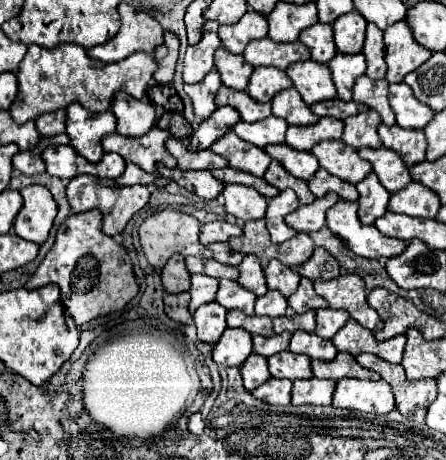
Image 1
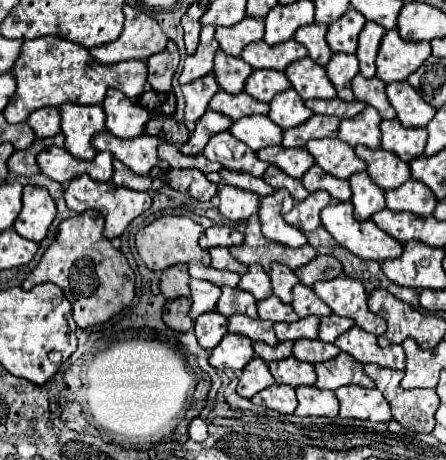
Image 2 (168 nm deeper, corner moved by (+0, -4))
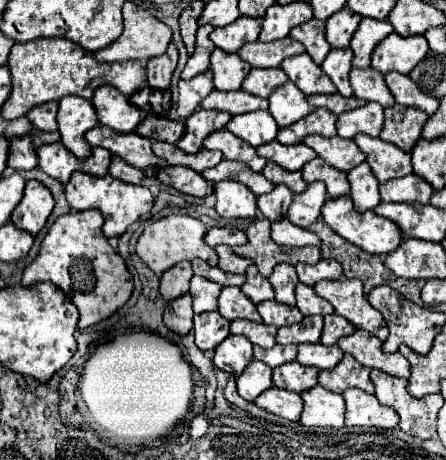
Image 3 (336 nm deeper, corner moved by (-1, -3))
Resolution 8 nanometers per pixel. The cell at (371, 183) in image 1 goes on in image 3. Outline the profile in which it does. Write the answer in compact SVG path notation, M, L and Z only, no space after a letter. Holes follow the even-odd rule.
M360 163L358 167L354 167L348 173L348 181L350 181L350 197L354 201L354 209L364 213L368 209L374 209L382 199L380 199L380 183L374 177L372 169L368 167L368 163Z

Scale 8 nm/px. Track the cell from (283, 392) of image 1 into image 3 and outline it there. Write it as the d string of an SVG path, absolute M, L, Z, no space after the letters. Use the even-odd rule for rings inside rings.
M270 387L268 391L264 391L262 395L258 395L258 399L254 401L260 409L266 409L270 413L276 413L278 417L284 417L288 421L300 421L300 413L302 413L302 397L298 393L290 393L286 389L278 389L278 387Z

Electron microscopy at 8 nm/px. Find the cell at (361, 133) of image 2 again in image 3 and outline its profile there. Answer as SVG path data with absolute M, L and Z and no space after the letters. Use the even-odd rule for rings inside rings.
M366 103L364 107L338 115L338 135L352 139L358 133L378 137L384 127L384 109L378 103Z

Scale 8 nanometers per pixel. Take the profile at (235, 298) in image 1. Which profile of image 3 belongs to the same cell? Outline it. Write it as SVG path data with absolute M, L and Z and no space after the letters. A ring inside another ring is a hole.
M224 287L220 293L220 305L218 311L224 319L234 321L234 319L248 319L262 323L260 313L256 311L256 305L240 291L240 287Z

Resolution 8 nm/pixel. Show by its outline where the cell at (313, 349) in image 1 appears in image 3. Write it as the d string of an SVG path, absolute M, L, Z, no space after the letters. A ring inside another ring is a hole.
M304 343L298 347L298 357L296 361L300 365L312 365L312 367L318 367L318 369L332 369L336 367L340 361L342 361L344 353L338 345L322 345L322 343Z

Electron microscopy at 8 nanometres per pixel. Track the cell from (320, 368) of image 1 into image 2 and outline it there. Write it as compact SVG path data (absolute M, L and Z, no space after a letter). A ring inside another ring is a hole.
M341 352L339 356L335 356L323 364L315 364L315 372L317 372L315 386L323 388L323 390L337 390L347 384L357 384L357 386L365 386L365 388L375 386L375 382L363 372L363 364L355 362L345 352Z

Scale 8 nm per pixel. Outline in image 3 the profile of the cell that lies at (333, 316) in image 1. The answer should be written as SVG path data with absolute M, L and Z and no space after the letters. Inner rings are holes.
M324 315L324 329L322 329L322 343L324 345L334 345L340 337L346 337L346 335L352 335L356 331L356 327L340 317L340 315Z

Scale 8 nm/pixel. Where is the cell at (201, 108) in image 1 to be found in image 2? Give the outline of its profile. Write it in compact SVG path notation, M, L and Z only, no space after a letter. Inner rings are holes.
M207 74L205 78L199 78L187 86L181 86L187 108L185 108L185 120L197 122L209 108L209 100L219 92L219 84L213 74Z

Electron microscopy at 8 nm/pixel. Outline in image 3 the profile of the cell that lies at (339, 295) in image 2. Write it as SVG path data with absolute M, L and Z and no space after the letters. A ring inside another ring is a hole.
M340 277L338 281L320 281L314 285L314 291L322 299L326 299L338 315L352 321L354 327L372 333L380 341L388 339L386 321L364 297L360 279Z

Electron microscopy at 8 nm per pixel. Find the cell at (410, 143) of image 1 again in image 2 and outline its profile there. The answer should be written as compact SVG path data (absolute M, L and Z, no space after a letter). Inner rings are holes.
M383 120L381 134L381 148L397 154L403 162L411 162L425 150L425 128L403 128L399 120Z

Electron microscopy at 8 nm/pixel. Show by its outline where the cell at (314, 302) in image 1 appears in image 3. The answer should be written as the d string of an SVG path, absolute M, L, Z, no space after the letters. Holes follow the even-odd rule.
M298 283L296 285L296 307L300 309L300 313L304 317L308 315L326 315L326 313L334 313L332 305L326 303L322 297L318 297L314 293L314 289Z

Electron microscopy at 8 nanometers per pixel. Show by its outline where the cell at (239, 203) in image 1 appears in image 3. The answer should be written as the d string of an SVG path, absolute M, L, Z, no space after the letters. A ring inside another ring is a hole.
M220 181L214 185L216 213L226 219L234 217L254 217L256 215L256 195L238 181Z

